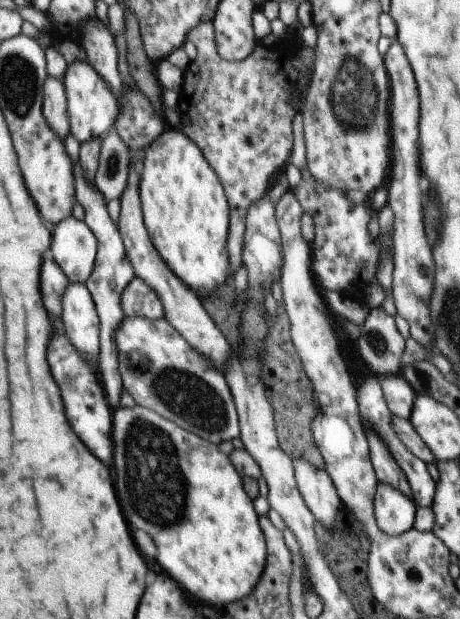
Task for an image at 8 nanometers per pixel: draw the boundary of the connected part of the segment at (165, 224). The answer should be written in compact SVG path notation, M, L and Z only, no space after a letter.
M168 125L163 133L144 149L139 174L144 224L153 245L157 247L169 269L175 275L179 275L181 281L185 281L191 289L195 289L199 299L201 294L212 294L216 287L232 284L226 248L230 224L229 204L221 180L205 159L199 146L183 132Z

